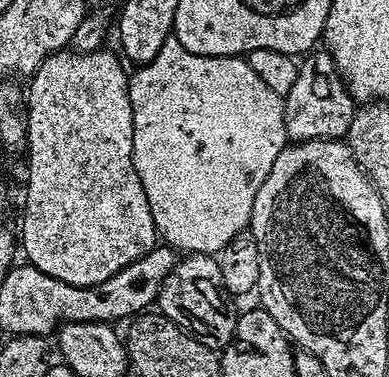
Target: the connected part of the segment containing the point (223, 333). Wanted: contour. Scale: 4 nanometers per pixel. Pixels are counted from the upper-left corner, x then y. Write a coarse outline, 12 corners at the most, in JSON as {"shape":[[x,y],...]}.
{"shape":[[187,253],[157,309],[214,351],[238,314],[217,257]]}

